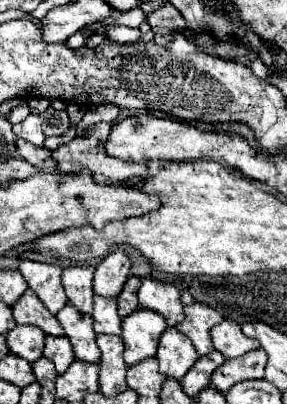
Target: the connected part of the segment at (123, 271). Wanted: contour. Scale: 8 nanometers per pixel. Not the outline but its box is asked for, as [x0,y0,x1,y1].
[93,250,131,298]

